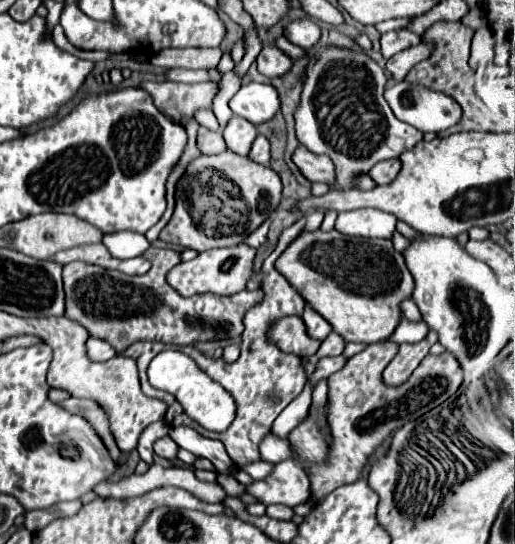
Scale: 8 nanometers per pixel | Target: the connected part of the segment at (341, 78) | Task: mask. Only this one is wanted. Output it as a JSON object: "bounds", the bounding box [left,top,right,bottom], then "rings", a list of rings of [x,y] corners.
{"bounds":[295,47,423,189],"rings":[[[329,47],[315,59],[303,79],[301,103],[295,111],[295,131],[301,145],[329,155],[337,167],[337,189],[349,189],[351,179],[367,173],[373,163],[395,159],[423,141],[423,133],[397,121],[383,99],[385,71],[365,53]]]}

